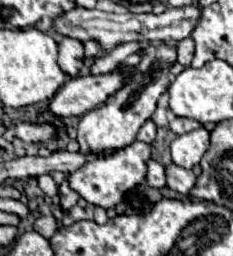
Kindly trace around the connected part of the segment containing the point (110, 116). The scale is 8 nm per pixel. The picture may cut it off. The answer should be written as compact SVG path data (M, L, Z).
M149 45L147 49L139 51L143 55L141 63L135 67L135 73L131 75L129 83L123 85L115 95L111 95L105 105L85 113L81 117L79 129L77 129L77 141L81 149L123 149L125 145L131 145L137 137L139 127L151 119L159 95L167 87L167 73L169 67L177 62L177 49L171 45Z

